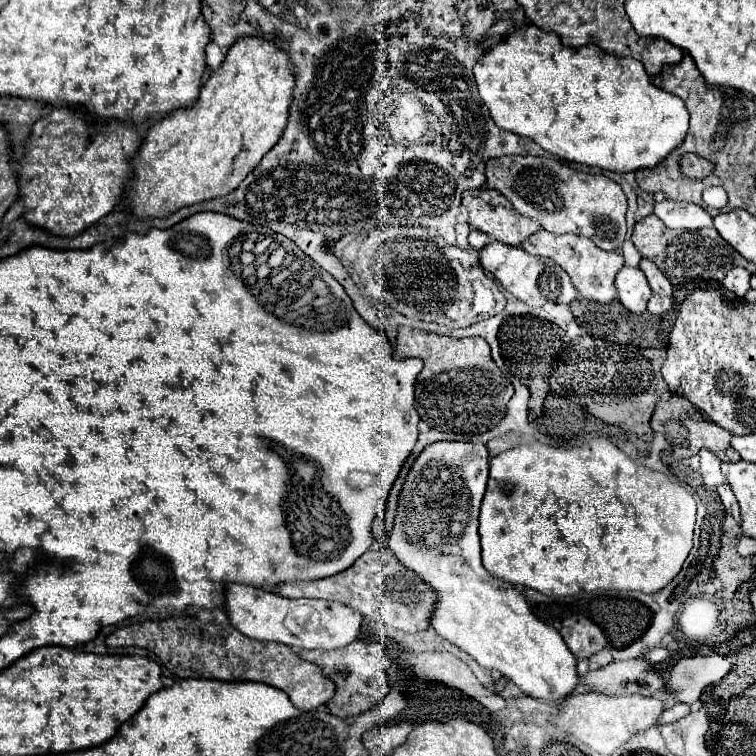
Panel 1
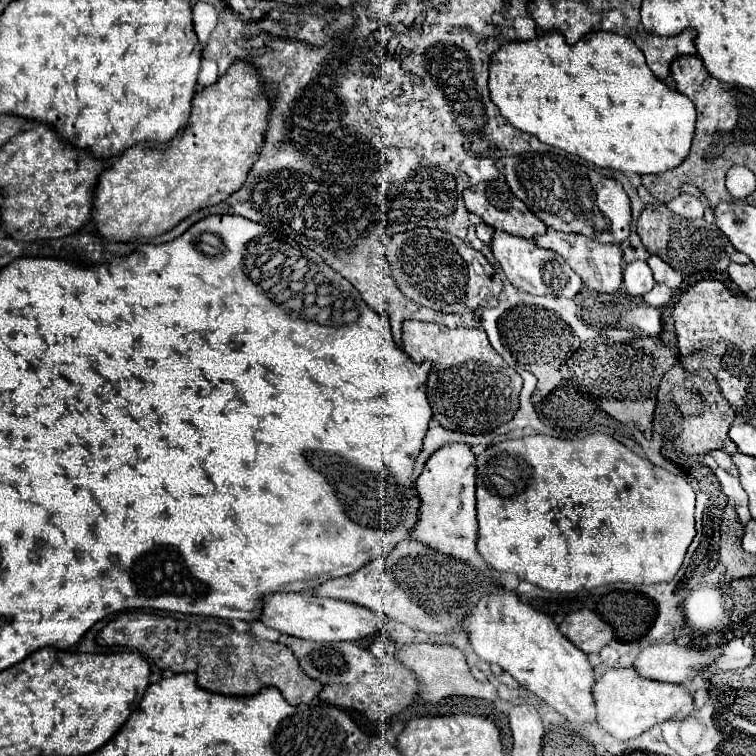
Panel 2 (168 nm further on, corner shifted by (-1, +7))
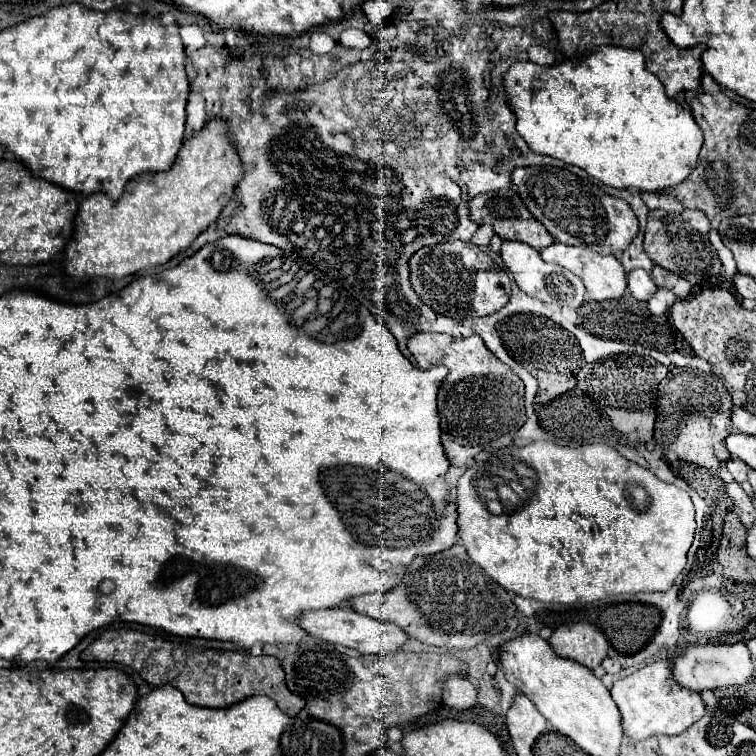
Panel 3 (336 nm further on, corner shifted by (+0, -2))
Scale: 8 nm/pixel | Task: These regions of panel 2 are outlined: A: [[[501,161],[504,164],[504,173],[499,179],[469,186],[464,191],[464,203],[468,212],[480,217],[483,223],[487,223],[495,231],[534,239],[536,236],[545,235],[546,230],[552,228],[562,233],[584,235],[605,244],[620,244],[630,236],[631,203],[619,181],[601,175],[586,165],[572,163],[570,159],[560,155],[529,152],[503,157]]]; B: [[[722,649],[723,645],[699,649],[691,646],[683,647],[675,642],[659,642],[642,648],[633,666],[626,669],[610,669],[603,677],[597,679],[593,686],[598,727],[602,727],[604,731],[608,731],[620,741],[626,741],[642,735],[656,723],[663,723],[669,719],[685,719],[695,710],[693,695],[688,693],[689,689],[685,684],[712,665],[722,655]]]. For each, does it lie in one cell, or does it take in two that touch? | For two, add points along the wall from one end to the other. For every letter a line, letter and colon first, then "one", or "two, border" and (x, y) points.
A: two, border (502, 175), (511, 192), (549, 227)
B: two, border (632, 667), (648, 679), (684, 684)

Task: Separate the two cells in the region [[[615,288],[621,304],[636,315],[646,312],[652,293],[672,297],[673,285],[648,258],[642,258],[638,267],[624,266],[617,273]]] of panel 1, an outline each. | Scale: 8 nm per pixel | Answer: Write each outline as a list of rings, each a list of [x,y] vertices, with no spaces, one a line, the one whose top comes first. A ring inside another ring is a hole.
[[[642,258],[638,267],[647,277],[652,293],[658,294],[658,296],[672,297],[673,285],[653,261],[648,258]]]
[[[624,266],[621,268],[614,284],[617,289],[617,298],[627,311],[636,315],[646,312],[652,290],[647,277],[639,267]]]

